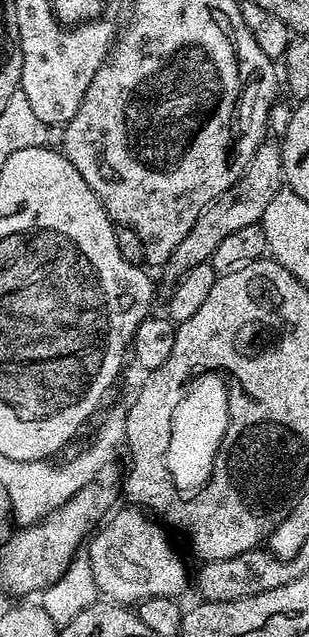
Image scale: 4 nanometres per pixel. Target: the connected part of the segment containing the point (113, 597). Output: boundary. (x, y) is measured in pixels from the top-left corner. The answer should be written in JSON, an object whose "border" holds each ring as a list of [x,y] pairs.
{"border":[[[116,511],[90,537],[87,546],[87,555],[98,593],[103,595],[106,599],[122,606],[135,606],[147,598],[180,597],[179,594],[187,586],[187,572],[182,560],[173,550],[165,534],[166,529],[156,519],[153,519],[144,511],[129,511],[133,512]]]}

